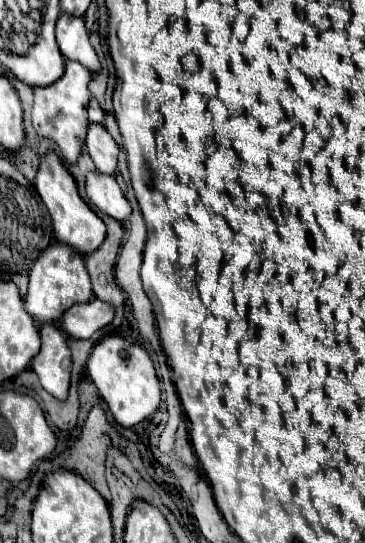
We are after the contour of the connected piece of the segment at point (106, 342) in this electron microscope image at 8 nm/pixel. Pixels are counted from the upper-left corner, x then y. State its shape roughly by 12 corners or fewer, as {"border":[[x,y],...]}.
{"border":[[109,334],[87,372],[113,418],[129,428],[161,402],[143,346]]}

